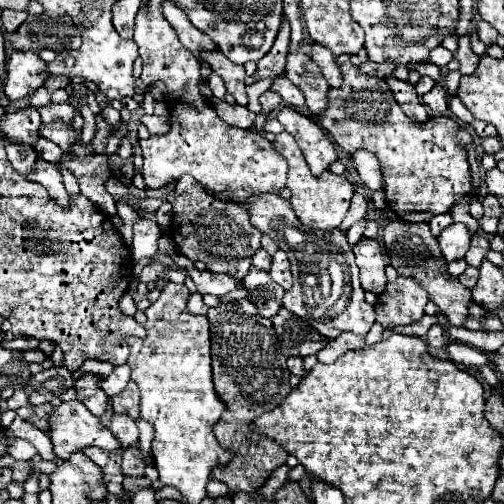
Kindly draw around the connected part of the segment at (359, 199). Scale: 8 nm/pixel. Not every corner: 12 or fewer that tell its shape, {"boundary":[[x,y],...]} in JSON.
{"boundary":[[362,194],[352,196],[350,210],[340,224],[346,232],[366,216],[368,202]]}

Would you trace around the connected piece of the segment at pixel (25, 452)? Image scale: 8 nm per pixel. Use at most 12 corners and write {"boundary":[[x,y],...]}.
{"boundary":[[14,440],[8,454],[16,460],[32,460],[36,448],[28,440]]}

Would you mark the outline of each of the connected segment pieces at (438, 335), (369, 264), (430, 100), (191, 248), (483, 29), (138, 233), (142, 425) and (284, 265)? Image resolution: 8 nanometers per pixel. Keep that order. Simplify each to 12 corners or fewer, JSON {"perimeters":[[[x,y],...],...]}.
{"perimeters":[[[432,326],[426,342],[432,348],[444,346],[442,326]],[[362,238],[352,252],[360,284],[380,296],[386,262],[376,240]],[[436,84],[422,102],[434,114],[446,114],[448,100],[442,84]],[[178,178],[172,238],[242,280],[262,232],[246,208]],[[478,20],[478,36],[490,46],[498,32],[484,20]],[[150,218],[134,224],[132,258],[158,252],[160,226]],[[138,420],[140,450],[144,460],[152,464],[150,444],[154,428],[146,420]],[[284,250],[272,256],[270,276],[284,290],[292,286],[290,262]]]}

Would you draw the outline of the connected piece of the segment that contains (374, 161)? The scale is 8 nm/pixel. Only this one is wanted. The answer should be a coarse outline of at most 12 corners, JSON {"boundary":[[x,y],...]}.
{"boundary":[[368,150],[352,152],[364,186],[382,190],[378,158]]}

